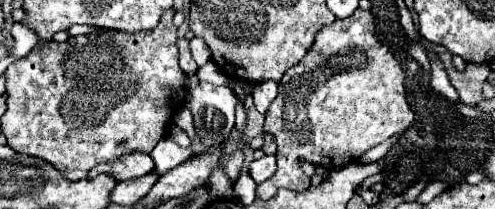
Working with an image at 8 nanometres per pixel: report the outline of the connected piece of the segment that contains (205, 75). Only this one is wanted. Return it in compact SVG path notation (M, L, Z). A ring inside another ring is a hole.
M209 61L205 67L201 67L201 69L197 71L197 77L199 77L201 81L209 81L209 83L213 83L213 85L227 85L227 77L217 71L217 67L215 67L213 61Z

